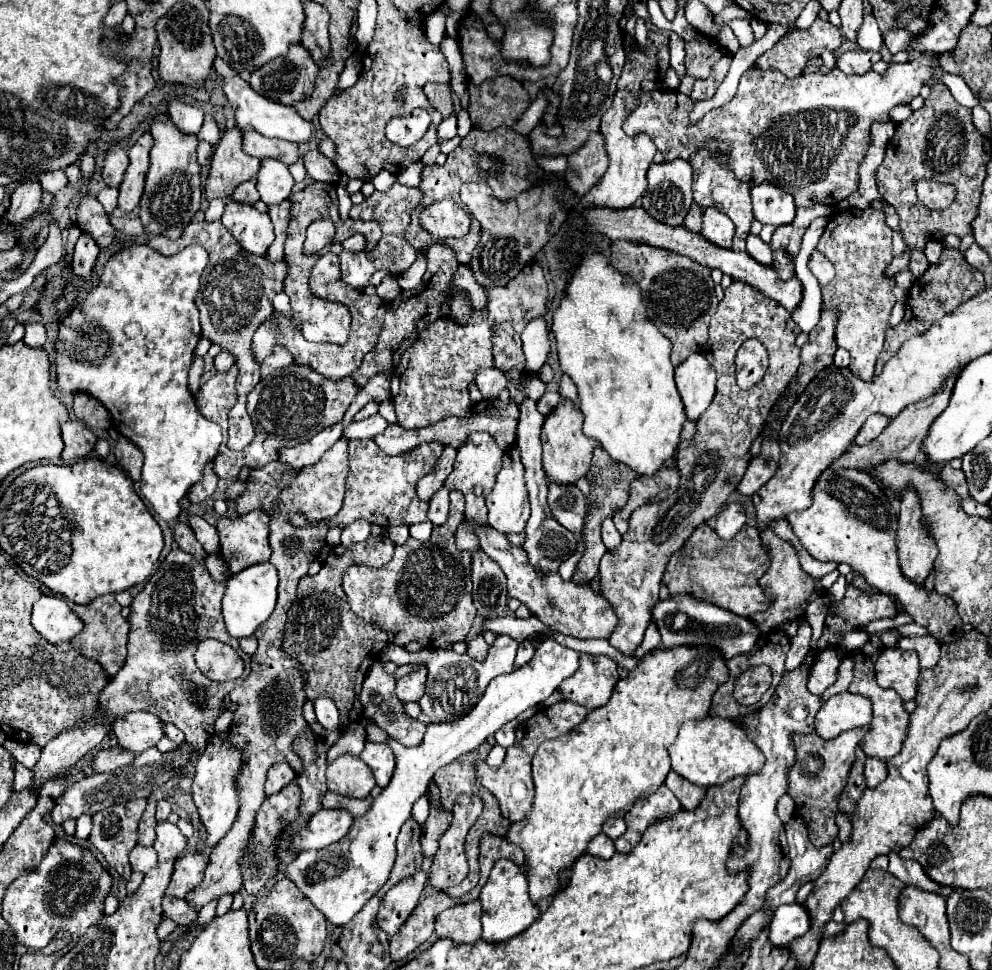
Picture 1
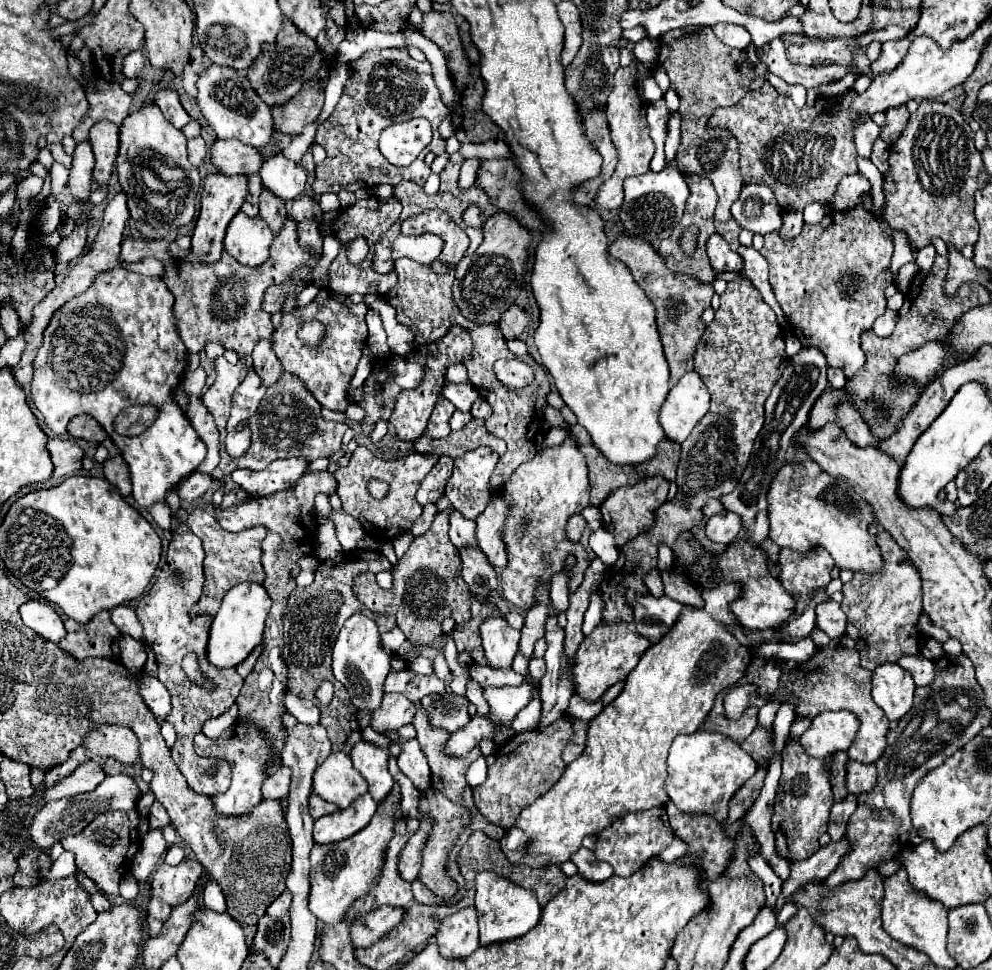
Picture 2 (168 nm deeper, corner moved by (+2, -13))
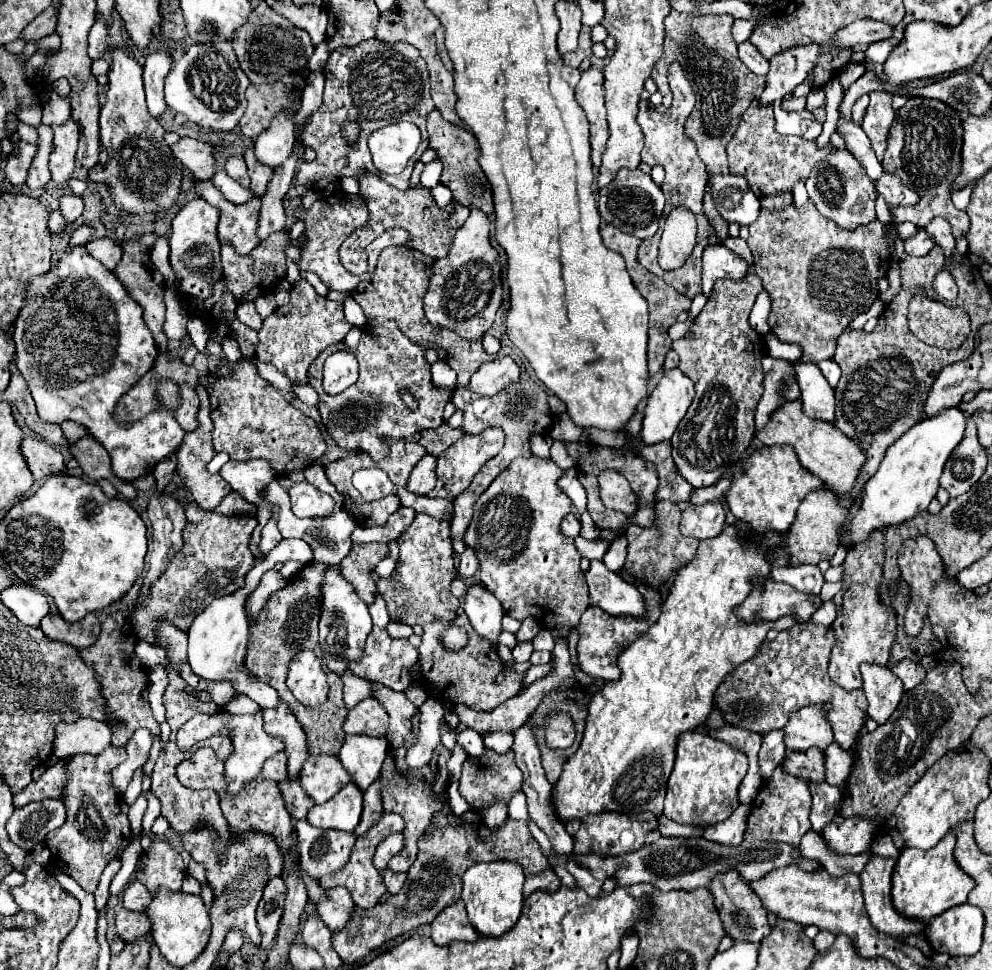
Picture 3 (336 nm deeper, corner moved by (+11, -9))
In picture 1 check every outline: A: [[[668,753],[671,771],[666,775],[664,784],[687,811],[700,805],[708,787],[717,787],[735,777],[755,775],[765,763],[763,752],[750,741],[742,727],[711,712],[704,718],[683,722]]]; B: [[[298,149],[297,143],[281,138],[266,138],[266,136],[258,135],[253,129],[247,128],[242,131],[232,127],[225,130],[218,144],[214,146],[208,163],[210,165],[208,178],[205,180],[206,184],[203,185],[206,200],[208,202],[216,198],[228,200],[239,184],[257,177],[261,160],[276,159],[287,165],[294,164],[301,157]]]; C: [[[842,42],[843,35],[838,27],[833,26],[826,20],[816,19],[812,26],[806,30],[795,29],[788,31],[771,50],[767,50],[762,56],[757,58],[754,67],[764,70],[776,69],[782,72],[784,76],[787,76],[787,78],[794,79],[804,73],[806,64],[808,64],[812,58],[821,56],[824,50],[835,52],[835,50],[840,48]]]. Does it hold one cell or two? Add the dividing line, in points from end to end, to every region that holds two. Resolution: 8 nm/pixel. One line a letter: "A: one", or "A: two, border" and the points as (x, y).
A: two, border (671, 771), (689, 781), (706, 789)
B: two, border (243, 131), (241, 133), (241, 147), (249, 155), (256, 157), (260, 161)
C: one

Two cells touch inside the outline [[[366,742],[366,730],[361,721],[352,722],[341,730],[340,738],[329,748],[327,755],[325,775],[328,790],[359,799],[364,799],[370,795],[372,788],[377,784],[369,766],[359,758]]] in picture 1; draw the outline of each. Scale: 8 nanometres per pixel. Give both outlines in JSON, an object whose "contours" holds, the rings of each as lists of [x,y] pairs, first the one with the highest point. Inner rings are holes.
{"contours":[[[[361,721],[352,722],[341,730],[340,738],[329,748],[327,763],[332,762],[340,754],[350,753],[359,756],[366,742],[366,730]]],[[[350,753],[340,754],[327,763],[325,775],[327,789],[343,796],[364,799],[377,786],[369,766]]]]}

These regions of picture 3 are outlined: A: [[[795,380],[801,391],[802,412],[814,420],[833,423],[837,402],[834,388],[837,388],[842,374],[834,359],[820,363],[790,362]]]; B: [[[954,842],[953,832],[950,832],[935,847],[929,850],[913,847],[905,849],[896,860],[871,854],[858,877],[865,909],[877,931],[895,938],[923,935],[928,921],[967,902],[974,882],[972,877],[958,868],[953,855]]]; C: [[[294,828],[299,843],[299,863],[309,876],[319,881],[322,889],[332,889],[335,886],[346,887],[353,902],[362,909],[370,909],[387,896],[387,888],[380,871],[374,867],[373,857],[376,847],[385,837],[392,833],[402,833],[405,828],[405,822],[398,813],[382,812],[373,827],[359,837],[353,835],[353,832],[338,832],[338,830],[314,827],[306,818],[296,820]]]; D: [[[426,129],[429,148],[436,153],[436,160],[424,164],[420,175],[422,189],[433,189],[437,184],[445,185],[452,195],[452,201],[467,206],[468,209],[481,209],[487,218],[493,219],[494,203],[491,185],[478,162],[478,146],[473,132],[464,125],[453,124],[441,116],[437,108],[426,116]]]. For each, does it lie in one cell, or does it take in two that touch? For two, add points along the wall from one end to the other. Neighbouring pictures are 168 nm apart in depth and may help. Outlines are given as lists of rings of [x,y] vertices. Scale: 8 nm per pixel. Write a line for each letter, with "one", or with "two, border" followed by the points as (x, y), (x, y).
A: two, border (815, 364), (818, 366), (824, 379), (833, 388)
B: two, border (896, 860), (890, 879), (892, 906), (903, 916), (919, 920), (925, 924)
C: two, border (357, 837), (353, 842), (348, 859), (334, 872), (322, 875), (317, 879)
D: two, border (436, 160), (442, 165), (438, 177), (439, 183)

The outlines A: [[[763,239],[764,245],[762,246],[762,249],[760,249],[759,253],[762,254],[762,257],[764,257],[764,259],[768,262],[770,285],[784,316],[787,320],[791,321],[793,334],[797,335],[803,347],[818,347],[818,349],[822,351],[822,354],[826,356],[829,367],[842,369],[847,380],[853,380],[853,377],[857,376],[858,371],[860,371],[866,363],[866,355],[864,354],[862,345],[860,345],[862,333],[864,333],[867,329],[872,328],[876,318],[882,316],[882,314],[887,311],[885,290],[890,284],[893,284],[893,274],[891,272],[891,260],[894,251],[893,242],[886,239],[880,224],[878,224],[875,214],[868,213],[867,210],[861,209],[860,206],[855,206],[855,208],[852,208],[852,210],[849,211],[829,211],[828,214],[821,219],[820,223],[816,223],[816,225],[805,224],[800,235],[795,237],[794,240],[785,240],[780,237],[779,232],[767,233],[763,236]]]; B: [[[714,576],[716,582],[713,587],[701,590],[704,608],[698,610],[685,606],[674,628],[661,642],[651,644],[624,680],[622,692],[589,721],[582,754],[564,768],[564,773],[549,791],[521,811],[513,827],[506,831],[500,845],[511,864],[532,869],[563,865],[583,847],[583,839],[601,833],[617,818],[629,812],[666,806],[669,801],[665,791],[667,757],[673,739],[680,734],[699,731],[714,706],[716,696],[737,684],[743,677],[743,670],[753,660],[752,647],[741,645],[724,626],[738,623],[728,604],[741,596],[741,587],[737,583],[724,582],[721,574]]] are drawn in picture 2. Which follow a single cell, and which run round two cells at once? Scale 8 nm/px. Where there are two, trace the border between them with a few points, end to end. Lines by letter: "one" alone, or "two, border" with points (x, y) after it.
A: one
B: one

